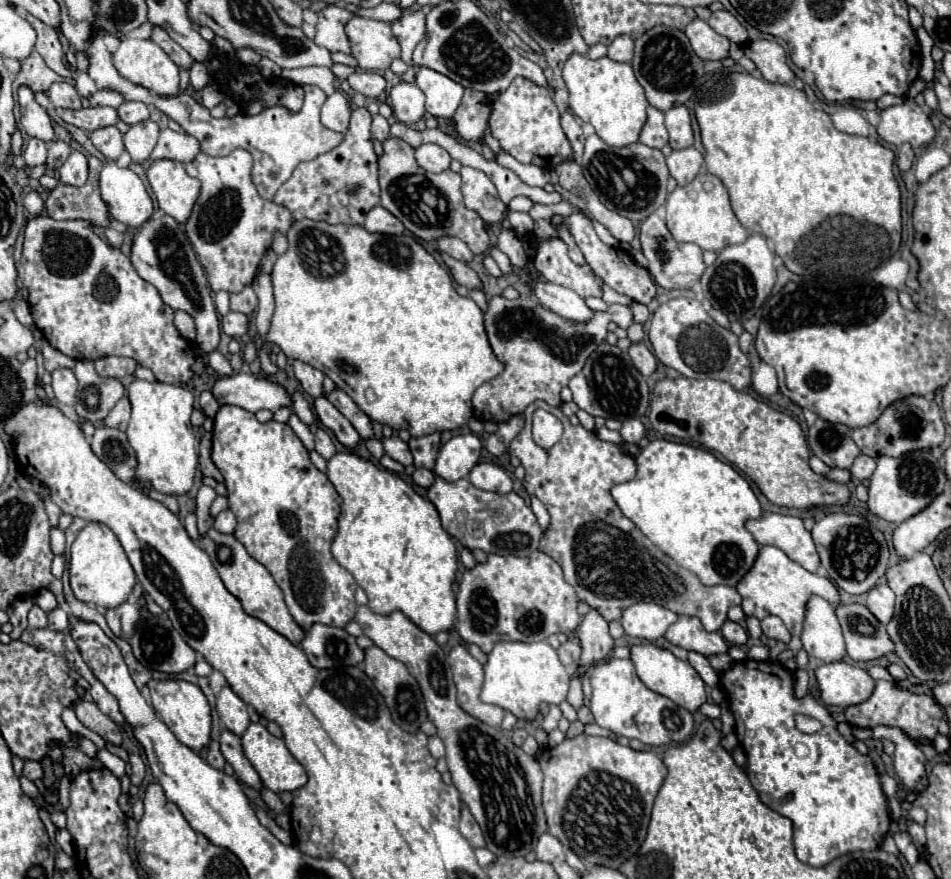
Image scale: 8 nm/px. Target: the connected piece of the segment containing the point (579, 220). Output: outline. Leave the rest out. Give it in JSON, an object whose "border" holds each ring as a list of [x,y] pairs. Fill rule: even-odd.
{"border":[[[573,212],[573,214],[569,214],[569,216],[553,216],[553,218],[551,218],[551,224],[553,224],[553,226],[567,226],[567,228],[569,228],[569,232],[571,232],[571,236],[575,238],[579,250],[585,254],[587,264],[591,266],[591,270],[593,270],[609,288],[613,288],[613,290],[619,292],[619,294],[629,296],[633,302],[639,302],[639,304],[649,304],[649,302],[655,298],[657,286],[655,286],[651,274],[649,274],[643,266],[639,266],[639,264],[631,258],[631,254],[627,254],[625,250],[603,244],[603,242],[599,240],[599,236],[595,234],[595,230],[593,230],[591,218],[589,218],[585,212]]]}

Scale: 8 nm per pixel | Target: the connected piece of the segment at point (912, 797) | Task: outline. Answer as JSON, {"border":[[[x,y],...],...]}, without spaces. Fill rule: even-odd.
{"border":[[[876,726],[872,729],[872,738],[893,740],[893,744],[895,744],[893,764],[895,764],[895,774],[899,776],[901,786],[905,790],[903,800],[905,802],[915,802],[917,796],[921,792],[925,792],[927,786],[929,786],[925,764],[923,764],[925,762],[923,752],[899,728]]]}

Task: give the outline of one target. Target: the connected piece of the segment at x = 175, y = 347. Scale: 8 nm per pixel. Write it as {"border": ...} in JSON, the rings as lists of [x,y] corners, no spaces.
{"border":[[[35,216],[29,220],[29,224],[25,226],[25,244],[23,244],[23,256],[21,256],[21,266],[25,270],[25,288],[29,292],[29,306],[31,306],[31,314],[35,318],[35,326],[43,332],[43,336],[47,338],[47,342],[53,346],[53,348],[59,348],[59,352],[63,352],[65,356],[71,356],[71,358],[77,358],[77,360],[97,360],[97,358],[103,358],[103,356],[109,356],[109,354],[115,354],[115,356],[129,356],[129,358],[135,358],[141,366],[149,368],[155,378],[159,382],[167,382],[167,384],[185,384],[193,378],[193,372],[189,370],[193,360],[195,360],[195,350],[193,346],[181,338],[181,334],[177,332],[177,328],[173,326],[173,314],[175,310],[171,310],[169,306],[163,304],[159,292],[155,286],[151,286],[149,282],[145,282],[143,278],[139,278],[139,274],[135,272],[131,260],[117,248],[109,246],[105,240],[101,240],[95,232],[93,232],[93,226],[85,220],[53,220],[49,216]]]}

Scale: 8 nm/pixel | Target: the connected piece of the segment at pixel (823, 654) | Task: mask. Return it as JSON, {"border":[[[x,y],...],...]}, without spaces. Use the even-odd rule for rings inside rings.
{"border":[[[819,596],[809,598],[801,632],[803,648],[823,662],[837,662],[845,656],[845,642],[833,606]]]}

